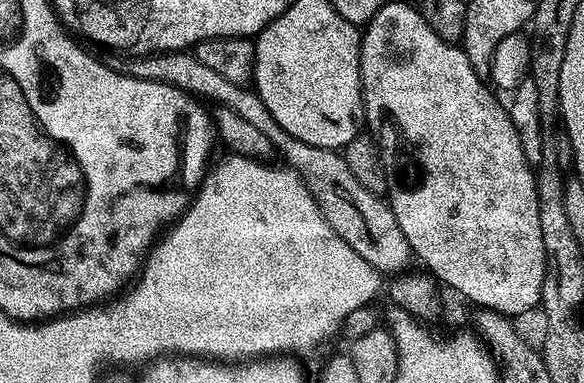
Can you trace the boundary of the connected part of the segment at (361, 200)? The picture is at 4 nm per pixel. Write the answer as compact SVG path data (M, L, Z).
M170 50L166 54L112 56L107 59L107 64L119 74L134 76L138 80L165 82L201 99L210 98L242 116L242 120L250 120L250 124L254 124L254 128L258 128L258 132L262 132L262 136L270 140L273 149L281 154L285 165L301 174L303 182L315 196L320 211L326 216L330 228L342 237L362 260L366 260L384 276L395 276L409 269L408 264L412 261L409 241L403 235L391 205L381 195L370 192L355 179L354 172L350 171L339 151L316 148L286 132L278 124L278 120L270 116L270 110L266 108L266 104L262 104L255 89L226 80L221 73L214 72L202 64L192 52L183 50Z

